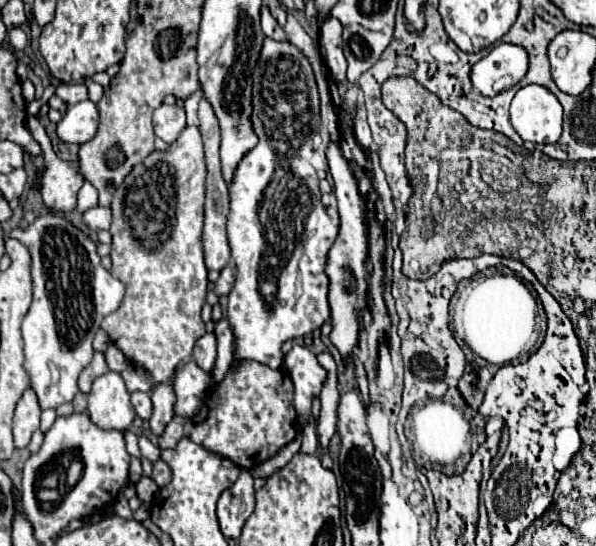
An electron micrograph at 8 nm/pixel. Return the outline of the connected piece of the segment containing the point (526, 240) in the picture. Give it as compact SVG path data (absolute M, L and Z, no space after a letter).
M394 76L382 84L382 104L388 110L400 110L400 100L430 100L432 106L426 108L430 112L418 112L416 120L406 124L406 160L436 160L438 164L434 192L428 190L428 178L420 184L414 180L414 194L408 202L410 210L406 214L408 238L406 232L400 236L400 250L404 256L402 272L414 280L428 280L446 260L476 258L482 252L520 260L536 274L542 284L550 284L552 270L572 256L572 248L576 248L576 238L570 236L580 234L580 212L576 212L576 204L572 204L572 192L568 192L568 180L564 180L564 176L568 176L568 168L572 168L572 160L558 162L548 158L548 176L552 176L552 180L548 180L548 184L532 184L532 180L528 180L528 172L524 172L524 152L528 150L516 146L504 134L474 128L458 112L444 108L444 104L412 76Z

